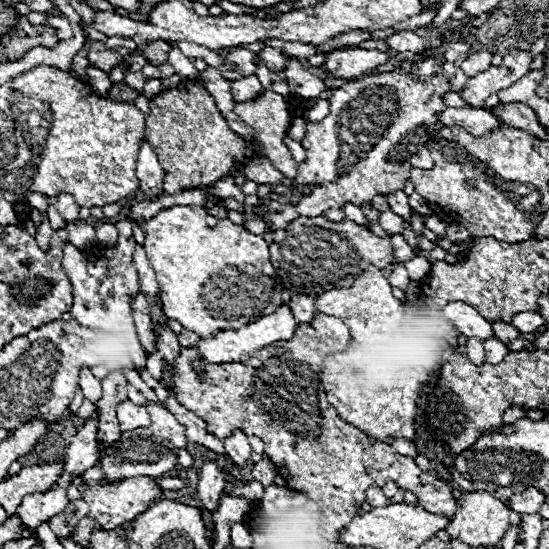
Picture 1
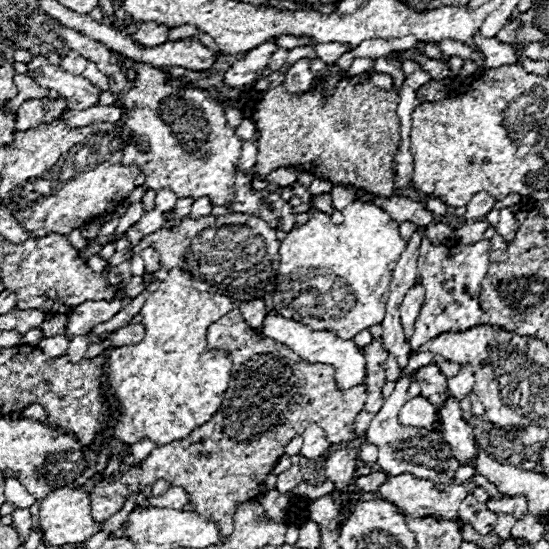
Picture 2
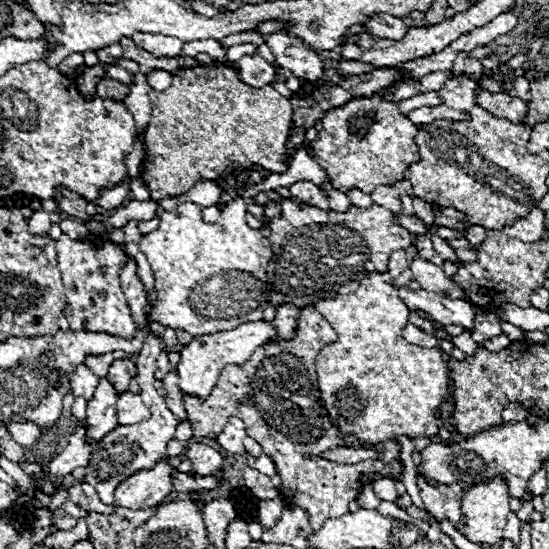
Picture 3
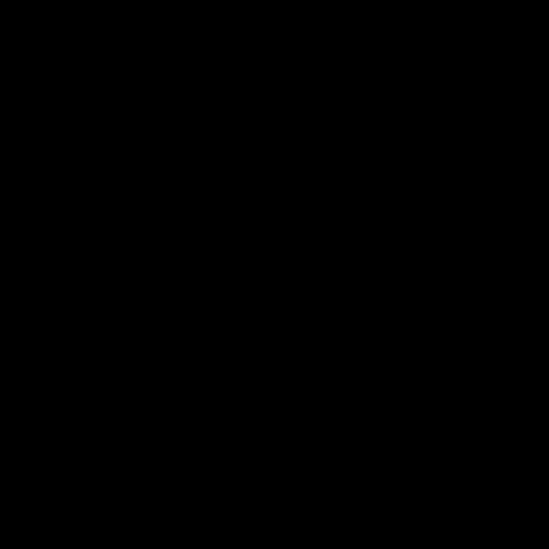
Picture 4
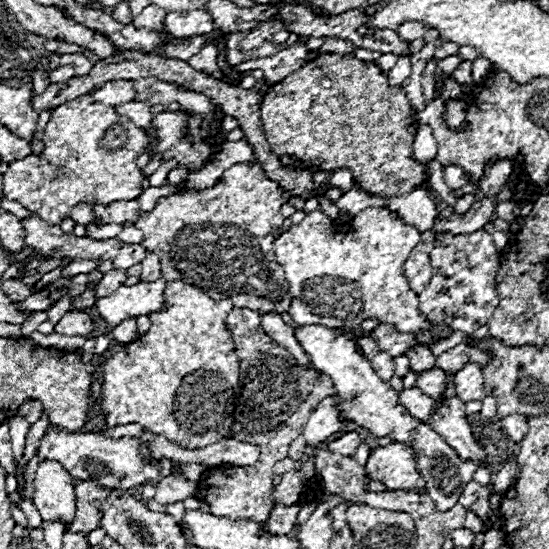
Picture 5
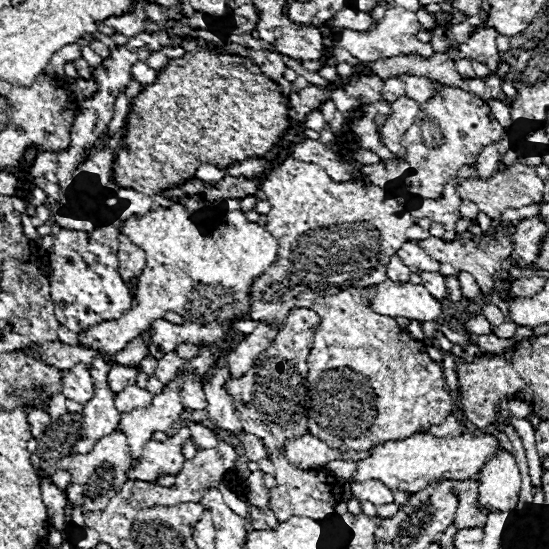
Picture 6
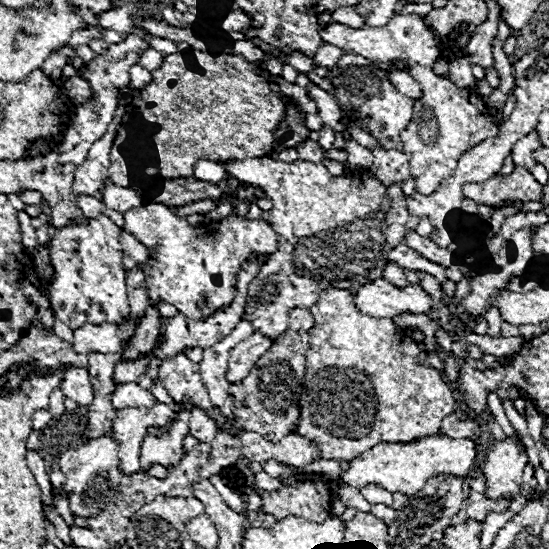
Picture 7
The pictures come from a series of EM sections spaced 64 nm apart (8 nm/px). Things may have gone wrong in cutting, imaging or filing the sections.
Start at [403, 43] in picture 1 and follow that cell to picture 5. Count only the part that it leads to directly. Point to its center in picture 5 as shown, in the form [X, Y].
[182, 25]

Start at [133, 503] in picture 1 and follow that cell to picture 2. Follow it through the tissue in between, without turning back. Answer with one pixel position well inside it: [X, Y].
[413, 496]

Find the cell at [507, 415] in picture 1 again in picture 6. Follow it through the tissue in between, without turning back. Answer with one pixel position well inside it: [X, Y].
[517, 407]

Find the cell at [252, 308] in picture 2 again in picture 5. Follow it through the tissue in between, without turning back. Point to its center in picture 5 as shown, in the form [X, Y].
[283, 335]

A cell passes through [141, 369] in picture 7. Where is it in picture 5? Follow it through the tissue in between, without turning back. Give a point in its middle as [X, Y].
[431, 383]

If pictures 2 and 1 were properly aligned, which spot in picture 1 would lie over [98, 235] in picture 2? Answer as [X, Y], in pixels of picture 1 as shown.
[450, 235]

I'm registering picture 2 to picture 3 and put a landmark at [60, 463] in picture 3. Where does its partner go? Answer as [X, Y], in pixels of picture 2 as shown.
[488, 463]

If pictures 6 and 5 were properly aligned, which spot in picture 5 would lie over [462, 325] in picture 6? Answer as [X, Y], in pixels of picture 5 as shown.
[86, 325]

